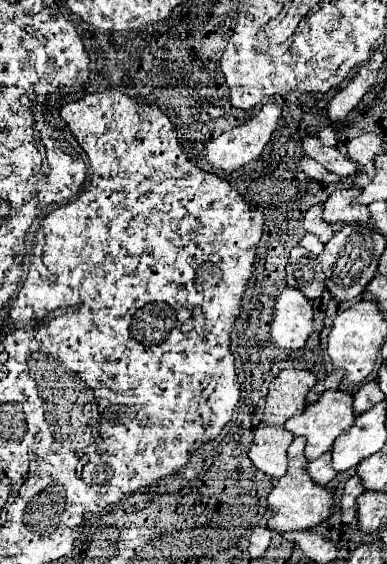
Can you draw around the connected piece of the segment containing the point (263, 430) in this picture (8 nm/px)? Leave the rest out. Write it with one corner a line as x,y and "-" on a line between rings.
286,369
282,371
272,383
270,383
270,391
266,397
266,409
264,409
264,419
260,421
260,425
256,427
254,433
254,441
250,447
250,459
254,461
254,465
270,475
270,477
282,477
286,473
286,449
290,447
294,435
290,431
284,429
284,423
294,417
300,415
306,409
306,393
316,385
316,375
310,371
298,371
298,369

